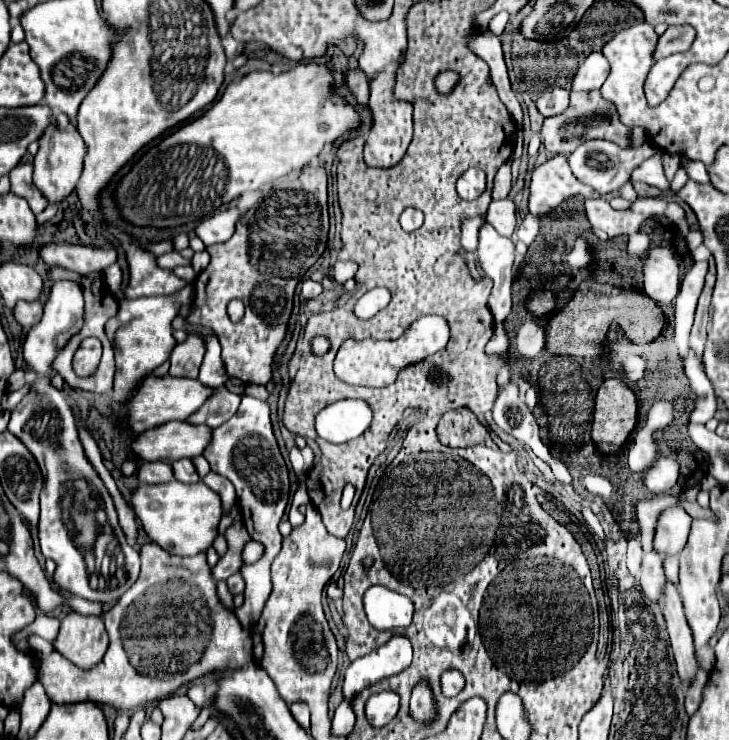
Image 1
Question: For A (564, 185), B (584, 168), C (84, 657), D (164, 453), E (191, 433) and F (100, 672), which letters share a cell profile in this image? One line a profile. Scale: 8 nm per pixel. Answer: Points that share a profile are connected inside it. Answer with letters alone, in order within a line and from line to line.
A
B
C
D E
F

